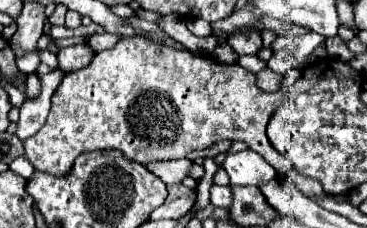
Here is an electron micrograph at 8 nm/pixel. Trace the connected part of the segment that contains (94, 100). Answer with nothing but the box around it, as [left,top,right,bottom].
[24,38,326,196]

